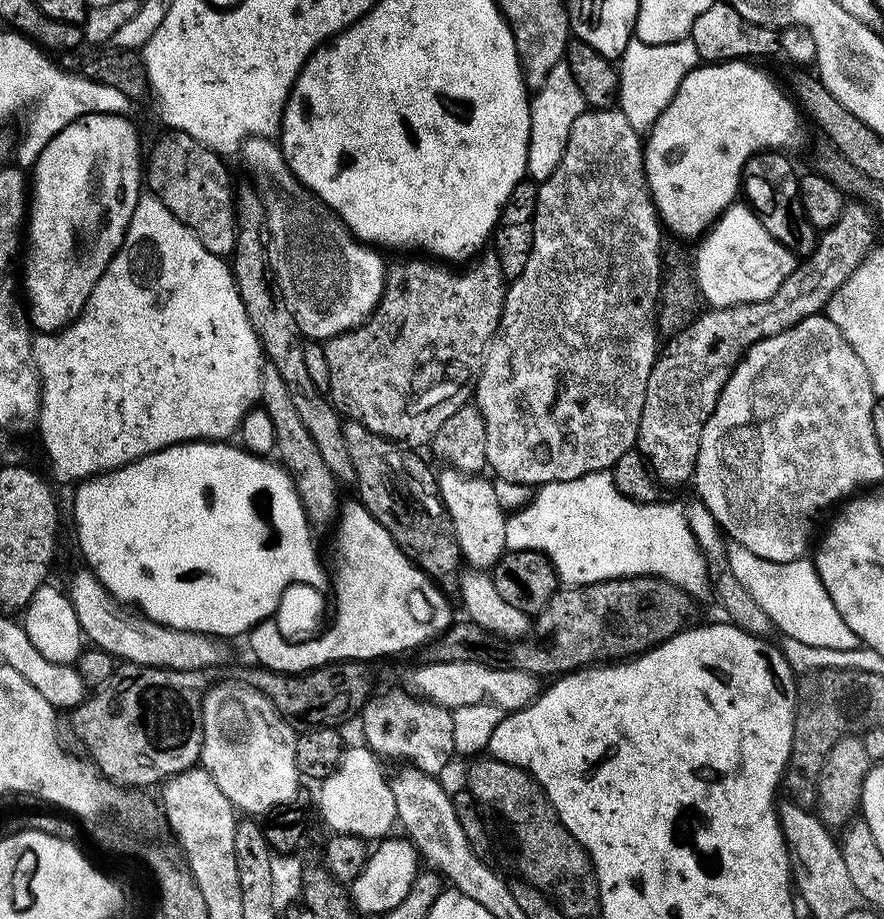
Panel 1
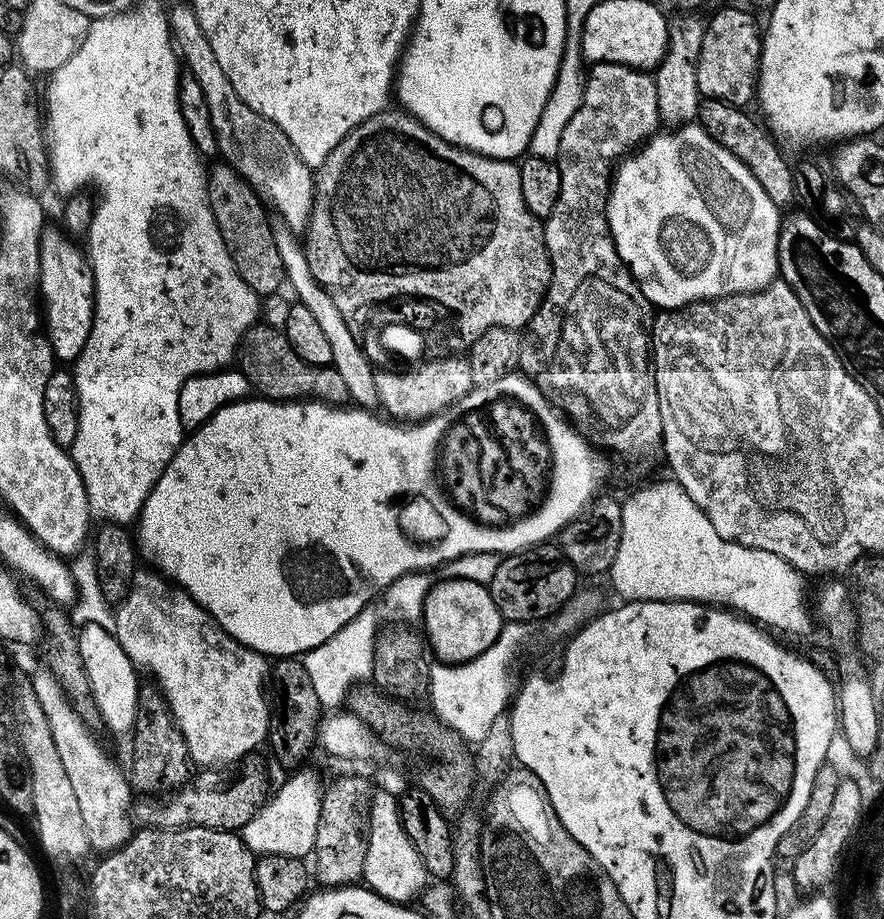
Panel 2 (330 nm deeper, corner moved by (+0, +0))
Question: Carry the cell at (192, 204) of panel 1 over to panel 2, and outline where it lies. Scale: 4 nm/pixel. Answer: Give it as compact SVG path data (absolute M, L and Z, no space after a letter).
M219 162L206 172L208 181L208 209L214 214L214 222L226 242L226 250L246 286L261 298L272 296L286 284L282 258L274 242L272 220L260 193L251 188L239 172L227 162Z

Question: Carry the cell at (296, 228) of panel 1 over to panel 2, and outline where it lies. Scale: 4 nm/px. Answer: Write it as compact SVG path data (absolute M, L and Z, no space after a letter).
M191 3L174 5L168 12L166 23L177 57L182 61L186 71L198 82L198 86L202 86L202 95L206 98L206 106L210 109L210 126L214 126L214 134L218 138L219 155L239 172L251 188L260 193L260 199L266 202L267 207L279 219L286 222L286 226L290 226L297 234L303 233L308 227L312 209L313 169L302 162L300 155L292 149L292 143L286 138L286 134L282 134L282 130L274 126L274 122L250 110L250 106L246 106L246 102L238 98L234 86L230 86L230 78L226 78L226 70L222 70L222 65L218 63L214 49L210 46L210 38L206 38L206 34L202 34L202 26L198 26L196 10Z

